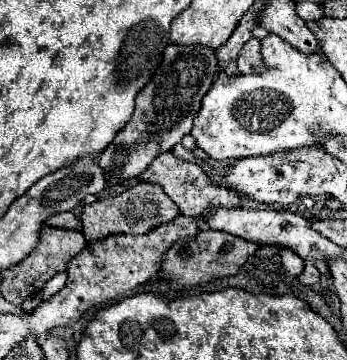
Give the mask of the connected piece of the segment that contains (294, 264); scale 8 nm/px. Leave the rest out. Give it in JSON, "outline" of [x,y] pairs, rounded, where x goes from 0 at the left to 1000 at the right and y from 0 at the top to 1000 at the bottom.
{"outline":[[[813,689],[813,694],[807,694],[807,711],[813,711],[813,733],[818,733],[818,744],[824,744],[841,767],[870,761],[870,750],[876,750],[876,722],[870,722],[847,694],[836,694],[836,689]]]}

